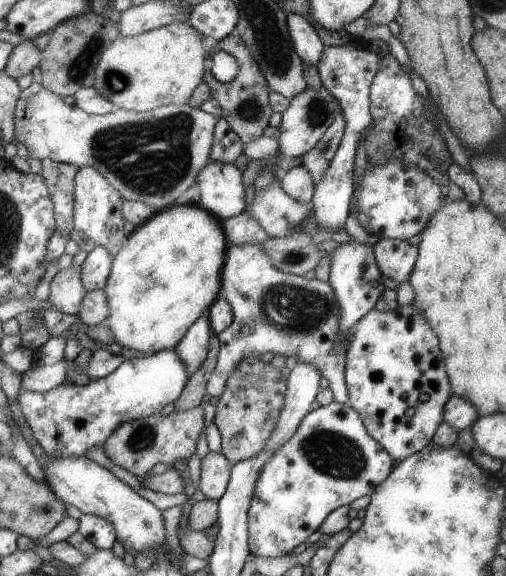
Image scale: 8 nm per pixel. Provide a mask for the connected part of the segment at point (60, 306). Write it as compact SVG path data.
M70 267L60 270L53 276L49 286L47 301L53 311L65 314L75 314L86 291L80 282L79 267Z

